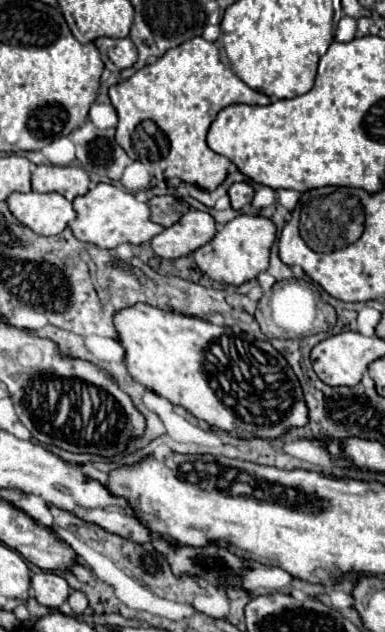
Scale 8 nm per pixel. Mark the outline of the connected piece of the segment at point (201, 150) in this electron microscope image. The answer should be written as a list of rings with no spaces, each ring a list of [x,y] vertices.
[[[201,36],[191,38],[183,44],[179,44],[177,48],[167,50],[155,64],[149,64],[149,66],[141,68],[139,72],[135,72],[129,80],[111,86],[109,98],[119,116],[115,140],[117,140],[117,144],[121,144],[121,148],[127,152],[127,156],[131,160],[135,160],[135,158],[139,162],[149,160],[163,170],[165,178],[179,178],[183,182],[195,184],[205,190],[215,190],[225,180],[227,168],[231,166],[231,162],[225,156],[213,152],[205,142],[207,130],[209,130],[211,122],[215,120],[215,116],[219,114],[219,110],[223,110],[231,104],[265,106],[271,102],[271,98],[265,96],[263,92],[251,90],[243,80],[237,78],[237,74],[231,70],[229,65],[220,60],[220,43],[203,40]]]

